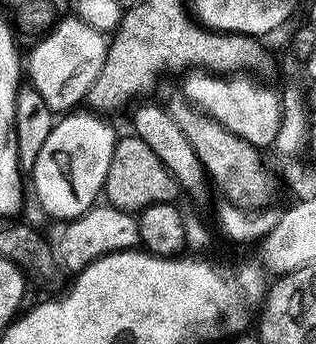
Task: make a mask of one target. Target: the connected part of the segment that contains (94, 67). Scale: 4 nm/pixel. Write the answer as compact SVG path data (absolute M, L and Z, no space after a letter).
M80 17L66 18L58 21L50 34L35 43L36 51L26 62L26 74L31 86L58 116L67 115L85 103L98 76L102 76L110 45L104 32L96 31Z

